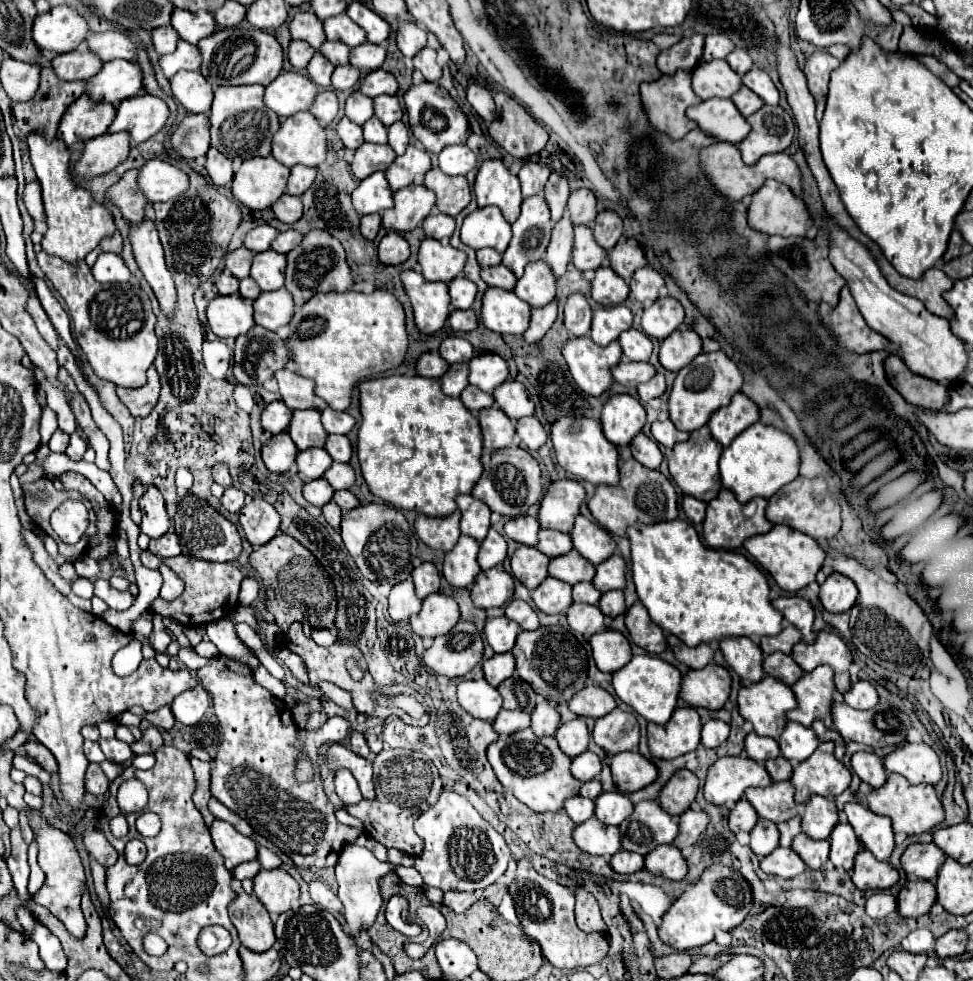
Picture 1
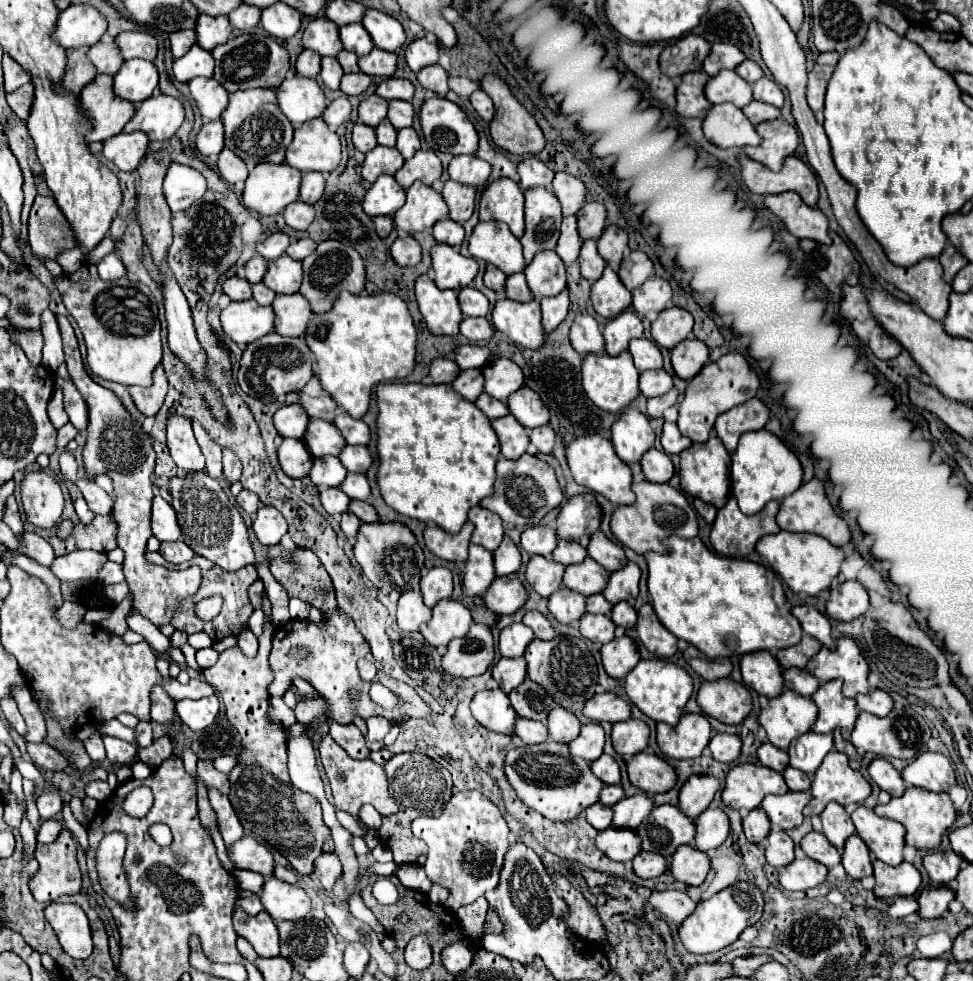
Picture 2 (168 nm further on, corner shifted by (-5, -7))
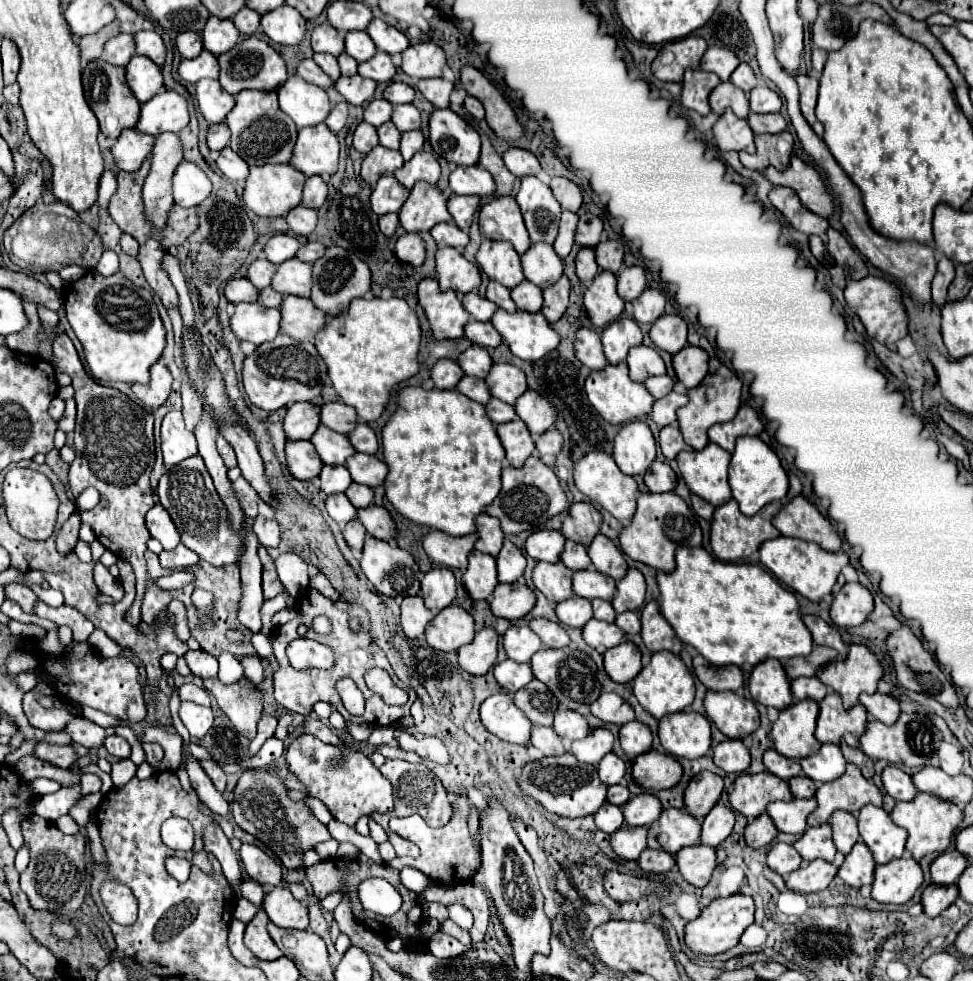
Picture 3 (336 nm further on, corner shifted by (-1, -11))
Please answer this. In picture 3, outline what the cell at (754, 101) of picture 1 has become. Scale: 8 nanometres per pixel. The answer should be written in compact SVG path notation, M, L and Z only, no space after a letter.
M750 114L748 124L754 134L780 134L786 130L786 120L782 114Z

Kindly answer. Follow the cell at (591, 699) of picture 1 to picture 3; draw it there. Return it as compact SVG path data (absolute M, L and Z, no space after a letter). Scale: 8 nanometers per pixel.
M604 692L590 708L592 708L592 714L596 718L600 718L600 720L604 720L608 724L622 726L622 724L634 720L632 706L614 692Z

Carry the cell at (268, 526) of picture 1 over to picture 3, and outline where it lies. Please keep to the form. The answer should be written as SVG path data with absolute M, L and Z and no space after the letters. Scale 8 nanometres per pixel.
M258 516L252 524L254 534L258 536L258 542L266 548L276 548L280 544L280 528L276 520L268 520L264 516Z

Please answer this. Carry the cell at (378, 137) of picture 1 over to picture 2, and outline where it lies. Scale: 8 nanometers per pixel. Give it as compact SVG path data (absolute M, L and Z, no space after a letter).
M382 120L376 126L376 140L378 140L378 144L390 146L390 148L396 144L396 130L394 130L394 126L388 120Z

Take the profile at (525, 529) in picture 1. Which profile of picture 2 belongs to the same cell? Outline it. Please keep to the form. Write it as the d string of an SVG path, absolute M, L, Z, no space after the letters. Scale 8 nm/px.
M530 526L522 532L522 548L528 552L528 554L540 554L540 556L546 556L550 558L552 550L556 548L556 532L554 528L550 526Z

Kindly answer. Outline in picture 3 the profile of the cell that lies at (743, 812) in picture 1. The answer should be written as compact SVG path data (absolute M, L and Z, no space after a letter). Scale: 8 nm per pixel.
M764 812L746 826L744 836L746 836L746 844L750 848L762 848L762 846L768 846L776 838L776 834L778 834L778 830L776 830L772 818Z

